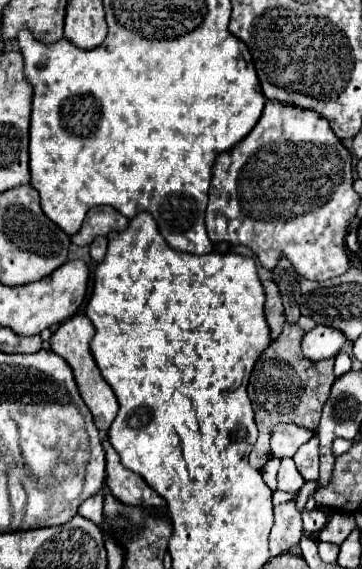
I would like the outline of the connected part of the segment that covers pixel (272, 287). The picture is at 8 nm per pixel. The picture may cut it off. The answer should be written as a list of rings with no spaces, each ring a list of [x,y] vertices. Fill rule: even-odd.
[[[264,281],[262,285],[266,289],[266,307],[264,307],[264,311],[266,311],[266,321],[270,325],[270,337],[278,339],[278,335],[282,331],[282,325],[286,323],[282,295],[280,295],[274,281]]]

